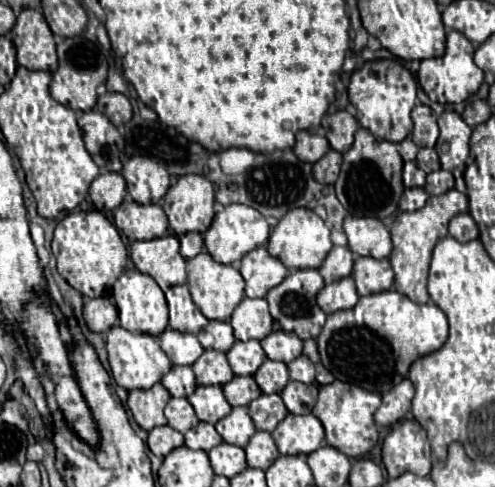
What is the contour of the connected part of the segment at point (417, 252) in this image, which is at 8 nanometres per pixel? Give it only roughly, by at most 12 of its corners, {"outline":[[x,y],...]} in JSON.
{"outline":[[456,189],[400,213],[390,229],[396,291],[414,303],[426,289],[440,227],[468,211]]}

